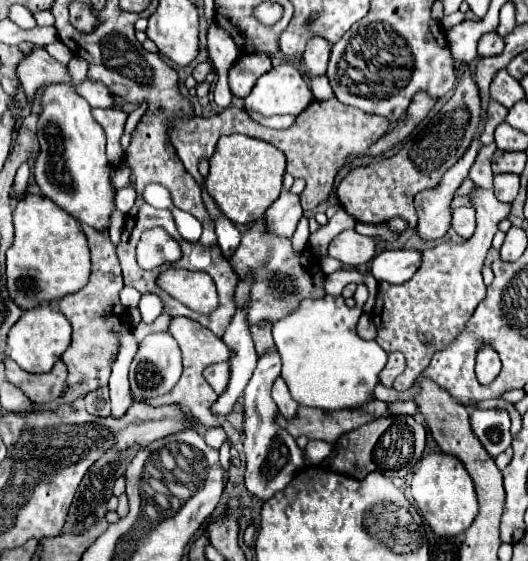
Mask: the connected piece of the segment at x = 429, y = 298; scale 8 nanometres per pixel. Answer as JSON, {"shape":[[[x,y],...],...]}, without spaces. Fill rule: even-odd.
{"shape":[[[473,186],[471,202],[477,212],[477,230],[467,242],[441,242],[435,248],[425,250],[415,276],[399,286],[379,282],[377,300],[371,312],[371,322],[377,328],[375,340],[385,352],[403,352],[407,358],[405,372],[393,384],[397,392],[411,388],[417,374],[429,365],[435,350],[443,350],[449,342],[453,342],[453,338],[465,328],[477,304],[485,298],[485,284],[481,276],[483,260],[491,248],[497,224],[509,216],[511,206],[499,202],[491,188],[485,190],[479,186]]]}

